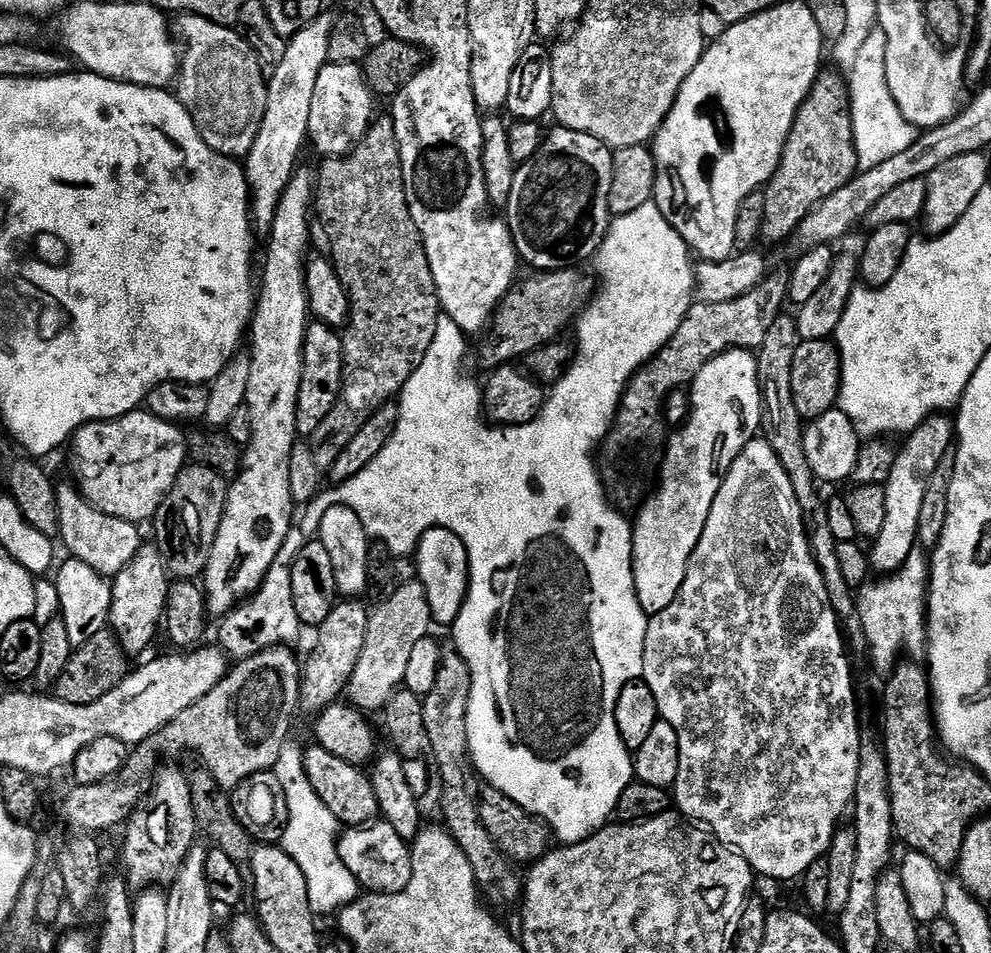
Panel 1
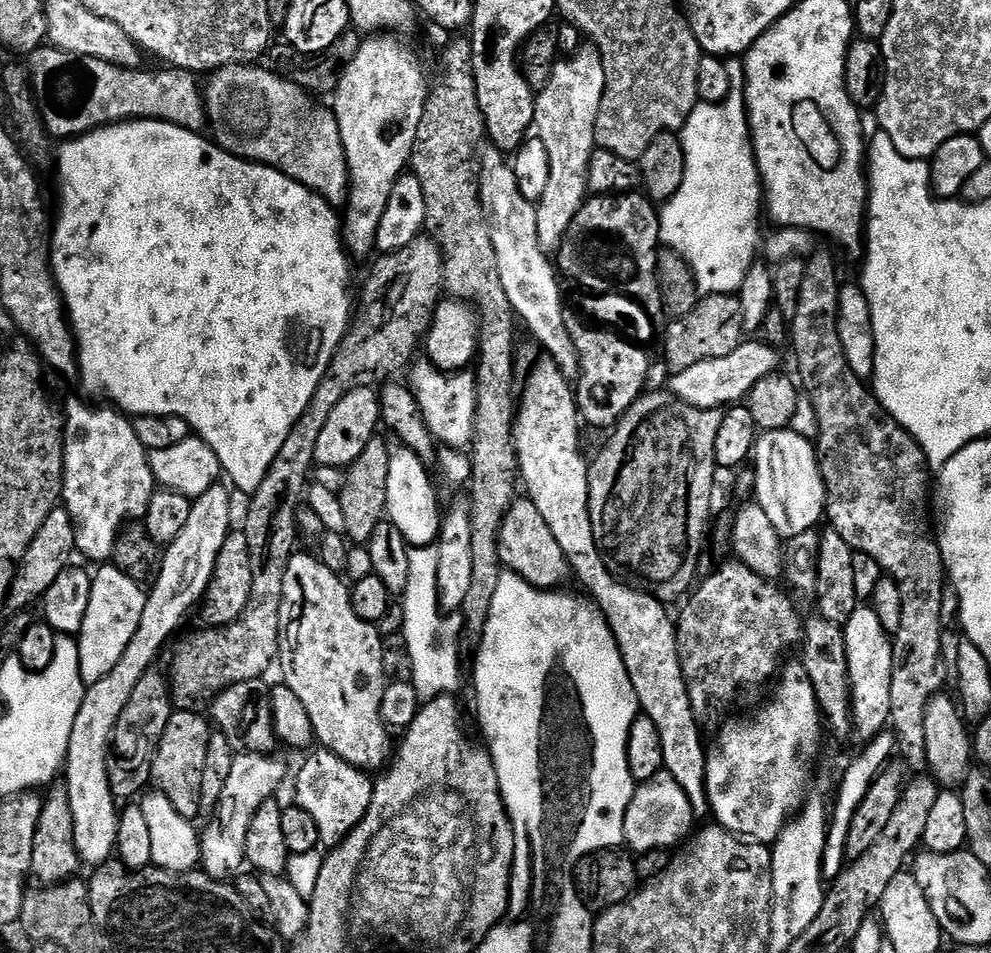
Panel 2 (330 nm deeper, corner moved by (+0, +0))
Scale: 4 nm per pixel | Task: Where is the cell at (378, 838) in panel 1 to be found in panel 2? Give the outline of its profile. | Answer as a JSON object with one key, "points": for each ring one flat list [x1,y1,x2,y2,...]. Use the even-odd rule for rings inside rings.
{"points":[[327,750,313,751,308,761,296,776,295,803,310,814,317,823,320,839,328,846,335,846,346,839,362,822,372,801,373,781,368,781,369,773,356,768,338,754]]}

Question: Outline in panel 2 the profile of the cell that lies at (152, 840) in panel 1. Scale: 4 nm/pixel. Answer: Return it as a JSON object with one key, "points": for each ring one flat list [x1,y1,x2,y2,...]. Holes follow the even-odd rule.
{"points":[[196,710,173,711,164,737,156,748,156,757,152,760,151,779,155,787,167,795,174,806,189,818,196,818,202,812,200,779,207,764,207,750,214,733,213,725,207,719,204,721,198,713]]}

